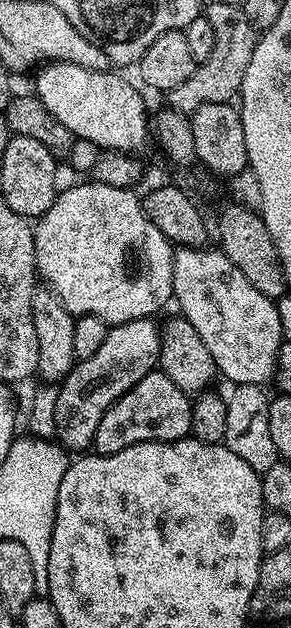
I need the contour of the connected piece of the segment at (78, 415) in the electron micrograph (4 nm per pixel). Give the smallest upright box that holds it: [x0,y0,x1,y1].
[53,318,161,453]

